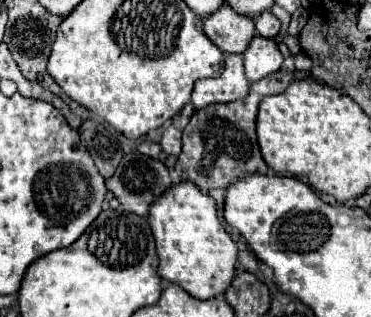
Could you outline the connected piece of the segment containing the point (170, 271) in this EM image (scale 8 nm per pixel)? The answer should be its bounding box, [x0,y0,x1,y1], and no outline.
[148,180,238,300]

